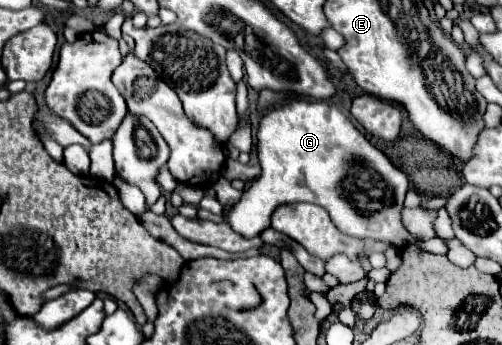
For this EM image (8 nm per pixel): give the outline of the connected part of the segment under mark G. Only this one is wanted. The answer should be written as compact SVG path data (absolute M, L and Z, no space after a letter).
M292 99L266 111L258 127L260 177L242 193L240 201L226 207L226 223L244 239L258 237L270 227L270 215L286 203L316 203L324 207L332 223L356 239L384 241L398 249L414 244L423 251L446 254L446 241L415 239L402 223L402 207L408 191L406 173L376 149L346 115L324 101Z

